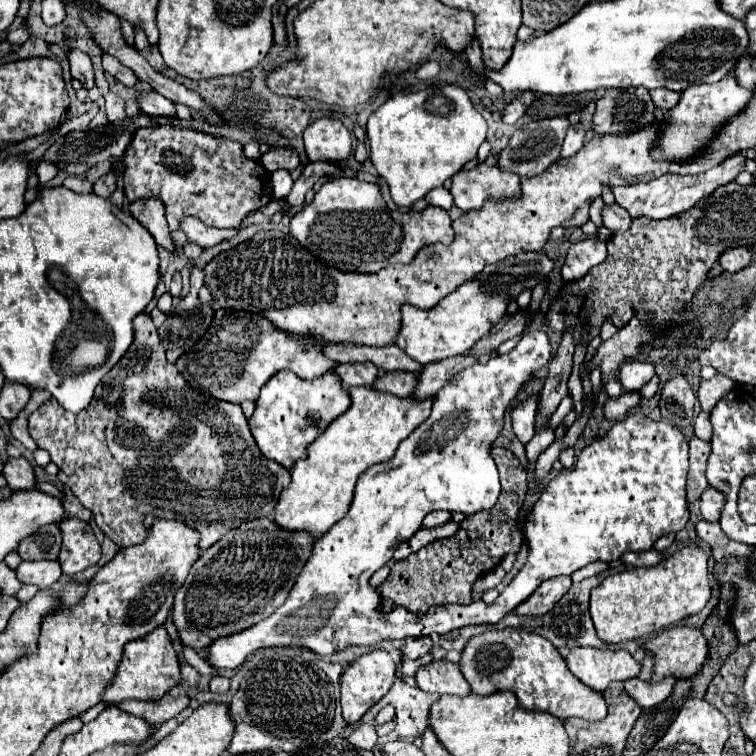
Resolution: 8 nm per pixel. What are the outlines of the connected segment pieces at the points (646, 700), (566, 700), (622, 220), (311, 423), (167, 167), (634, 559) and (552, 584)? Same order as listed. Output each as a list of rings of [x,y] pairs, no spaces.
[[[671,676],[663,678],[661,682],[645,682],[641,678],[631,678],[631,680],[625,680],[625,690],[643,708],[653,708],[671,694],[671,688],[675,686],[675,682],[677,678],[671,678]]]
[[[511,628],[483,632],[467,642],[459,666],[475,694],[487,696],[497,690],[511,690],[517,694],[519,704],[525,710],[549,712],[561,720],[577,716],[589,722],[597,722],[607,716],[605,696],[593,688],[583,686],[583,682],[571,674],[557,648],[539,634],[523,630],[521,642],[517,644],[511,638]]]
[[[605,206],[603,208],[603,224],[609,230],[625,230],[627,226],[631,226],[631,218],[627,216],[627,212],[621,206]]]
[[[281,370],[261,388],[261,396],[255,402],[255,414],[249,418],[249,428],[263,456],[291,470],[299,458],[307,456],[307,446],[319,434],[323,434],[329,422],[341,416],[349,406],[349,394],[341,388],[341,380],[333,370],[311,382],[289,370]]]
[[[153,116],[151,120],[157,122],[157,126],[139,128],[123,158],[123,164],[125,164],[123,188],[129,202],[139,198],[149,198],[149,196],[161,198],[165,202],[167,222],[171,230],[179,230],[179,224],[183,222],[185,216],[197,216],[203,224],[213,228],[237,228],[247,214],[271,202],[273,192],[269,184],[269,174],[265,176],[263,166],[255,160],[249,160],[243,154],[243,146],[239,142],[189,130],[189,128],[169,128],[169,122],[165,122],[163,116],[161,118]]]
[[[649,550],[649,552],[639,552],[639,554],[633,554],[633,552],[625,552],[625,556],[621,558],[627,566],[655,566],[657,562],[661,562],[665,558],[663,552],[659,550]]]
[[[557,576],[555,580],[545,580],[523,604],[515,608],[515,614],[519,616],[543,616],[547,614],[557,600],[569,590],[571,578]]]

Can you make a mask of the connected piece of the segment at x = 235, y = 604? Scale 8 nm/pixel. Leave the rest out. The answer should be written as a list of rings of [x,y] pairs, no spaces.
[[[269,518],[251,520],[231,530],[199,556],[175,594],[173,622],[181,642],[201,652],[213,640],[271,616],[287,600],[311,550],[313,540],[305,532],[281,530]]]

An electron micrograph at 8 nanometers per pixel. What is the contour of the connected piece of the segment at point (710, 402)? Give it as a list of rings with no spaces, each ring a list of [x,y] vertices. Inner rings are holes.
[[[715,374],[711,380],[701,380],[701,386],[699,386],[699,402],[701,402],[701,408],[705,412],[711,412],[711,408],[727,394],[735,388],[737,384],[733,380],[729,380],[727,376],[723,374]]]

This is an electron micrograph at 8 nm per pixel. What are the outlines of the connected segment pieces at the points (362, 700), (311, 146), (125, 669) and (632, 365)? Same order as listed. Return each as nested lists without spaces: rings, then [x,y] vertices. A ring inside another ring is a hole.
[[[373,650],[353,660],[341,676],[341,708],[343,708],[345,722],[349,724],[359,722],[359,718],[389,692],[389,688],[393,686],[393,680],[395,680],[395,662],[389,656],[389,652]]]
[[[319,118],[311,122],[303,134],[305,152],[309,162],[331,162],[339,164],[353,152],[351,132],[335,118]]]
[[[159,626],[159,628],[155,628],[155,632],[149,632],[147,636],[133,640],[125,646],[123,660],[117,668],[113,684],[107,686],[103,700],[119,702],[119,700],[129,700],[129,698],[135,698],[135,700],[161,698],[179,682],[181,682],[181,672],[179,672],[179,662],[177,662],[173,642],[171,642],[165,626]]]
[[[629,362],[623,364],[619,370],[619,380],[623,390],[627,392],[639,392],[655,374],[655,368],[647,362]]]

